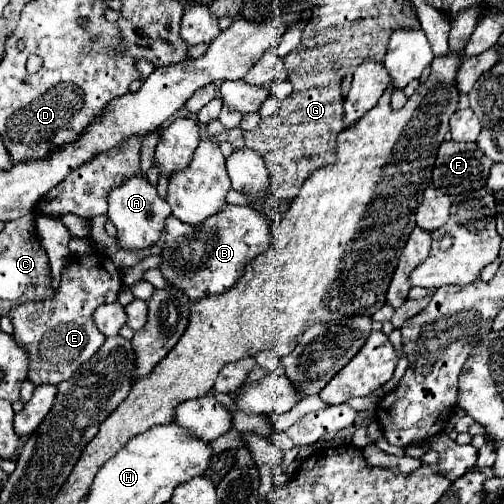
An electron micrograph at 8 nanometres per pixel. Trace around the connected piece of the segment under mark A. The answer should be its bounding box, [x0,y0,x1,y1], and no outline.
[107,174,171,252]

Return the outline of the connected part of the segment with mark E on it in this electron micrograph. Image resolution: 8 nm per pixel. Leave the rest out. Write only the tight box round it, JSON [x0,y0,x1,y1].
[9,256,121,386]

